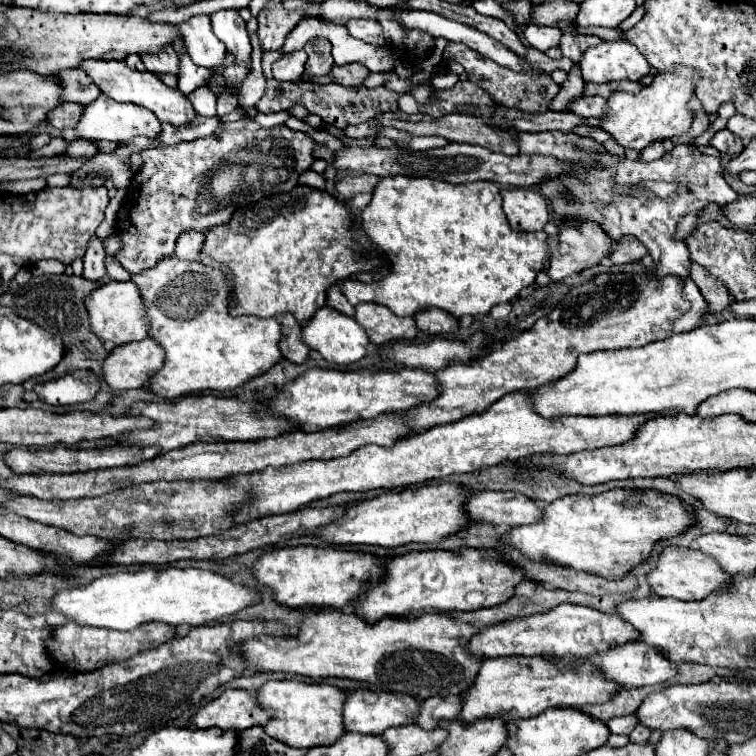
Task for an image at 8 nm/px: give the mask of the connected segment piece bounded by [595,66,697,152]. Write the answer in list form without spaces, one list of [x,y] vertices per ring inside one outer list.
[[[677,66],[675,72],[655,76],[655,80],[639,94],[615,92],[611,98],[607,98],[607,114],[599,118],[601,122],[595,128],[605,130],[625,150],[633,148],[637,152],[647,148],[651,142],[663,142],[681,136],[689,130],[693,120],[693,114],[687,110],[687,102],[693,96],[695,80],[697,70],[685,70],[683,66]]]

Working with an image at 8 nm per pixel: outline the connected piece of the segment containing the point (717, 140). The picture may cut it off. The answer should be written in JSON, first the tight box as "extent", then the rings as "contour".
{"extent":[710,128,743,156],"contour":[[[727,128],[718,131],[711,139],[710,145],[719,152],[727,152],[729,156],[737,156],[743,148],[741,138]]]}

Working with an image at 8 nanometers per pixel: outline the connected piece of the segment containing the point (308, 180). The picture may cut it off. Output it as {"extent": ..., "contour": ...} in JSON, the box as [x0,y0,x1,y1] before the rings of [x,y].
{"extent":[299,170,325,190],"contour":[[[307,170],[307,172],[303,172],[303,174],[299,176],[299,184],[307,184],[307,186],[311,186],[311,188],[325,190],[325,180],[323,180],[323,176],[317,174],[317,172],[311,172],[311,170]]]}

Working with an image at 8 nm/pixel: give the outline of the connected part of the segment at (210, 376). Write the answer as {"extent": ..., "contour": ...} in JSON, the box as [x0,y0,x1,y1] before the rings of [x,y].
{"extent":[131,258,281,400],"contour":[[[163,258],[157,266],[143,270],[131,278],[139,288],[139,294],[145,304],[149,318],[149,338],[165,350],[163,368],[149,378],[147,388],[165,398],[175,400],[183,394],[201,392],[201,390],[233,390],[243,382],[267,372],[273,364],[281,360],[277,342],[281,340],[281,322],[279,318],[257,318],[257,316],[229,316],[229,290],[225,286],[225,276],[201,262],[185,262],[173,258]]]}

